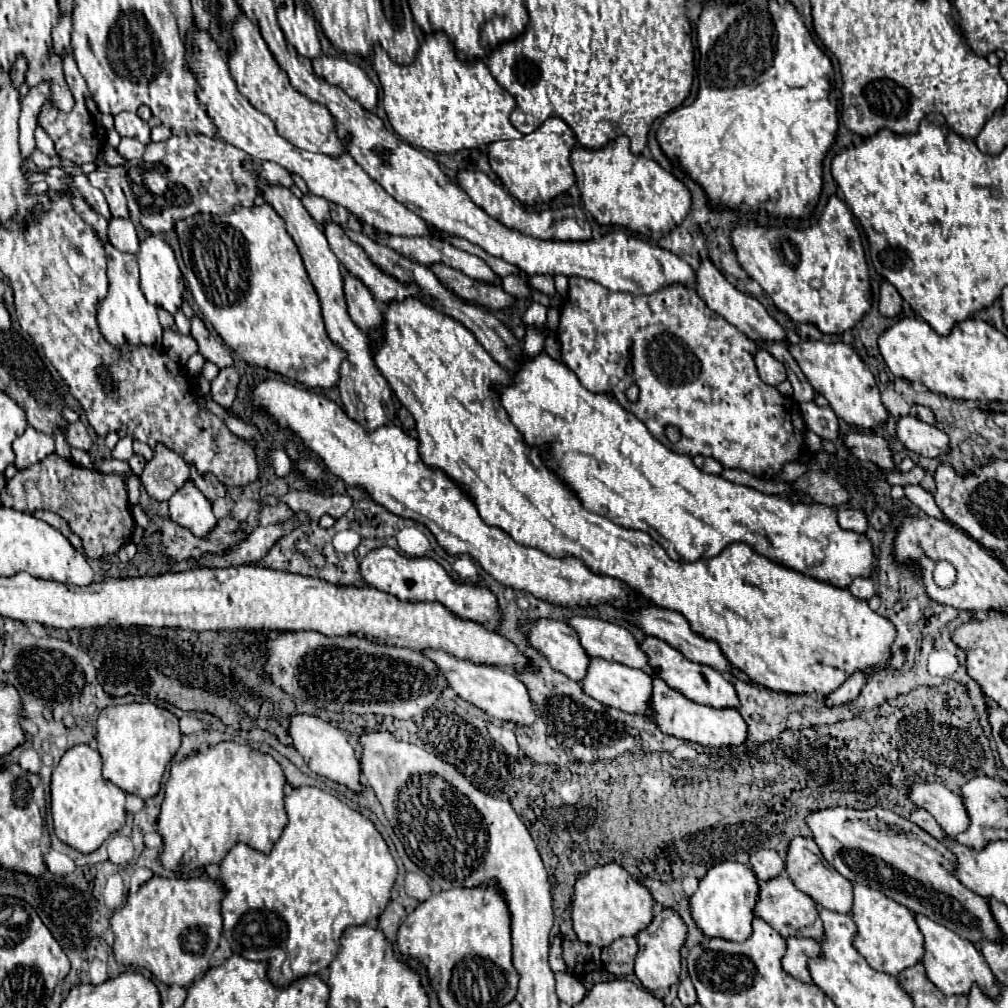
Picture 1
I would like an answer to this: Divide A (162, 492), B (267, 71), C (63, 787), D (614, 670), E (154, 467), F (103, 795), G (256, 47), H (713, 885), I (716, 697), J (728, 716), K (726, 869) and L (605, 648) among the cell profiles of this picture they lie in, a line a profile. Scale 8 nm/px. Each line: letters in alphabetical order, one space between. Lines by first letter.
A E
B G
C F
D
H K
I
J
L

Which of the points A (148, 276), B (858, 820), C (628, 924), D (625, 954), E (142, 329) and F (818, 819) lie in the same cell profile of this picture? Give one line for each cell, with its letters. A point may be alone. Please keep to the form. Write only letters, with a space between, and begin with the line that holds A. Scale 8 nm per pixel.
A
B F
C
D
E

